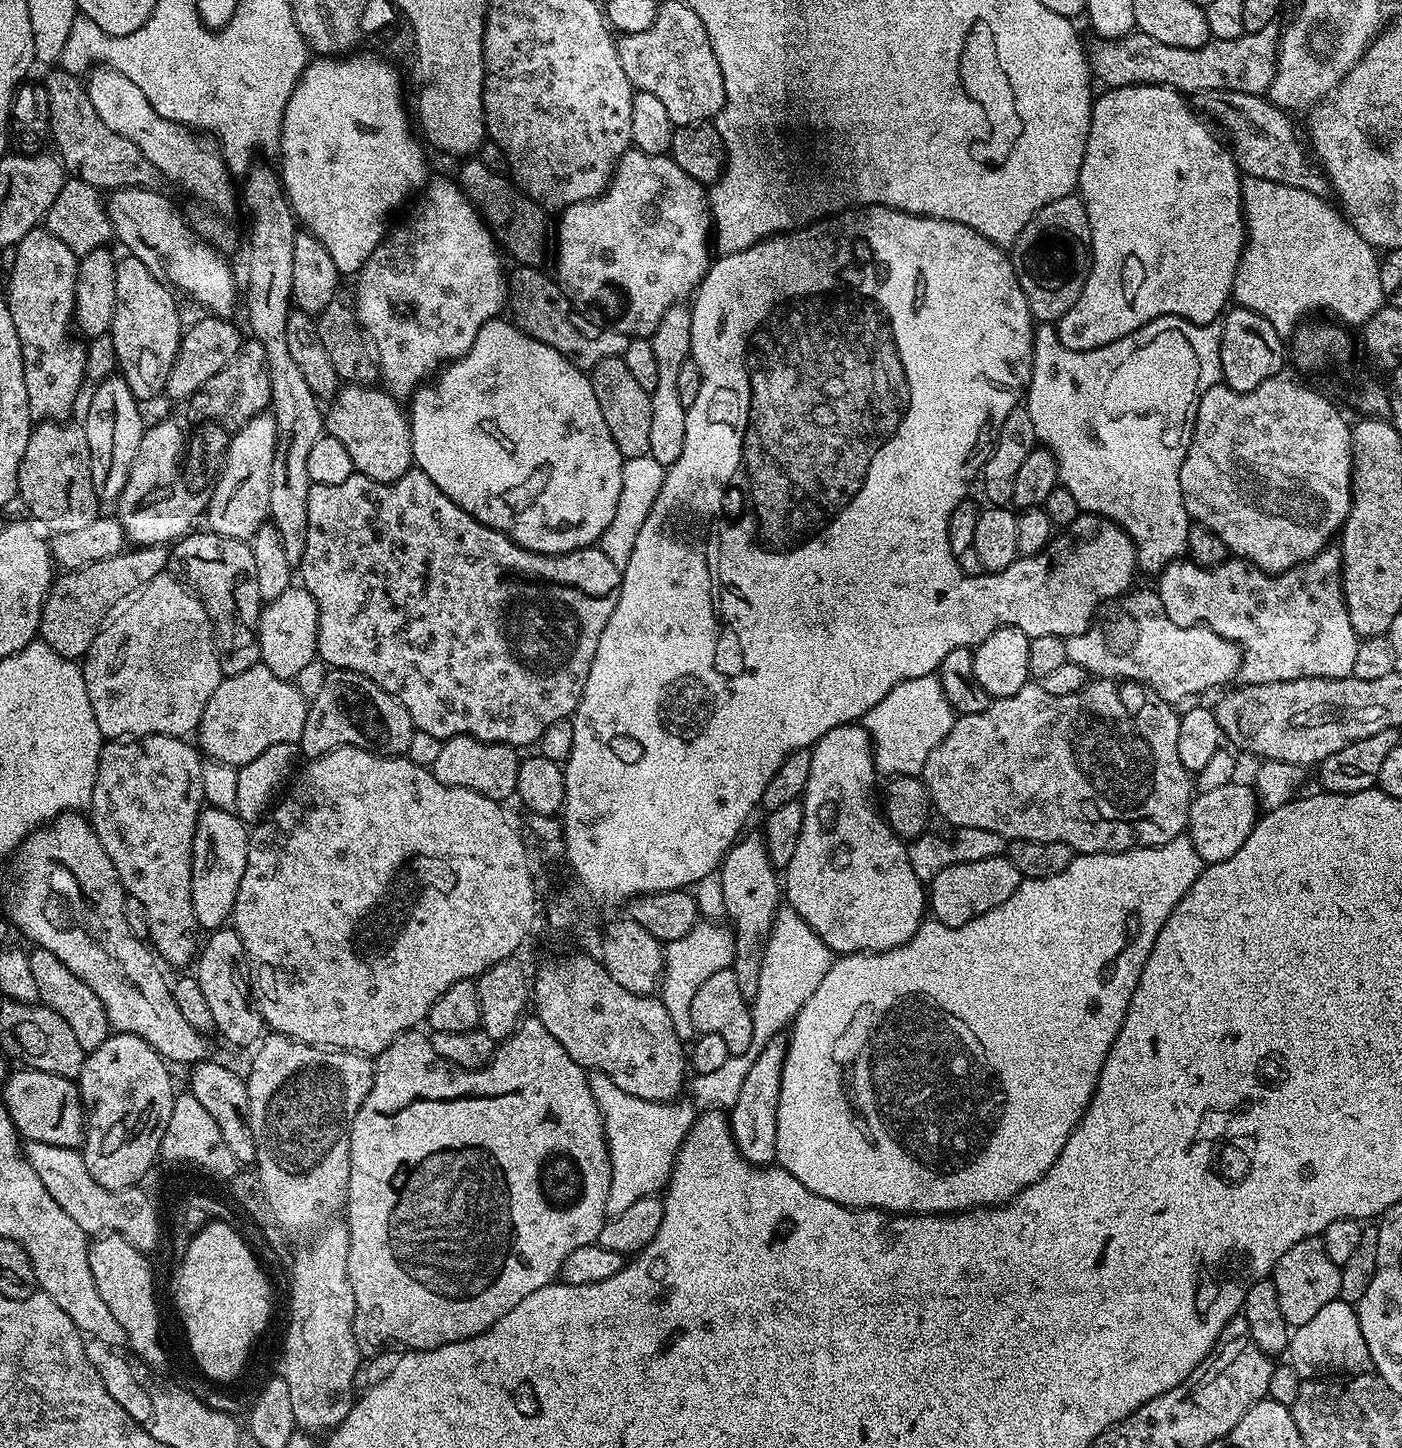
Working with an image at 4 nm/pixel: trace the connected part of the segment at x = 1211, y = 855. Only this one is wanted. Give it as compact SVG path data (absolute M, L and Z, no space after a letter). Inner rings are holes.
M1233 782L1226 786L1217 786L1214 790L1197 791L1192 797L1186 835L1191 840L1194 850L1198 850L1200 859L1205 865L1217 864L1250 838L1250 830L1254 830L1258 819L1258 797L1251 783Z

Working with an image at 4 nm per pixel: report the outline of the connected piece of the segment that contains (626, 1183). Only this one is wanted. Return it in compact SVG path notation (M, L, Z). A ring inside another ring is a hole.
M589 1071L588 1085L604 1119L604 1137L608 1143L612 1171L610 1192L606 1194L606 1213L617 1216L622 1214L622 1210L634 1206L634 1202L659 1193L667 1185L672 1163L696 1121L698 1109L688 1098L679 1102L634 1098L634 1094L618 1090L605 1072Z

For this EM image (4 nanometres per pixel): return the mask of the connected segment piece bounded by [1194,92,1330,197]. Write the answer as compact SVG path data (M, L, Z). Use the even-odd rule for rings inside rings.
M1197 92L1194 104L1205 117L1213 116L1216 119L1217 129L1224 128L1223 135L1232 149L1236 167L1245 177L1266 178L1282 186L1294 186L1298 190L1306 190L1315 196L1329 195L1328 177L1310 155L1309 149L1305 145L1305 149L1300 145L1300 140L1296 137L1291 122L1288 121L1291 120L1289 113L1277 108L1271 100L1263 95L1237 92Z

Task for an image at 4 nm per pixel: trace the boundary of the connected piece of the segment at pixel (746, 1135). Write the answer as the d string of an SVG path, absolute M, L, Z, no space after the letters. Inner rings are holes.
M781 1034L770 1038L770 1042L766 1042L758 1058L754 1058L754 1066L750 1066L746 1082L742 1082L742 1090L738 1090L738 1102L734 1102L730 1110L732 1137L738 1150L746 1162L757 1166L771 1165L776 1159L778 1098L782 1090L782 1066L787 1053L787 1035Z

